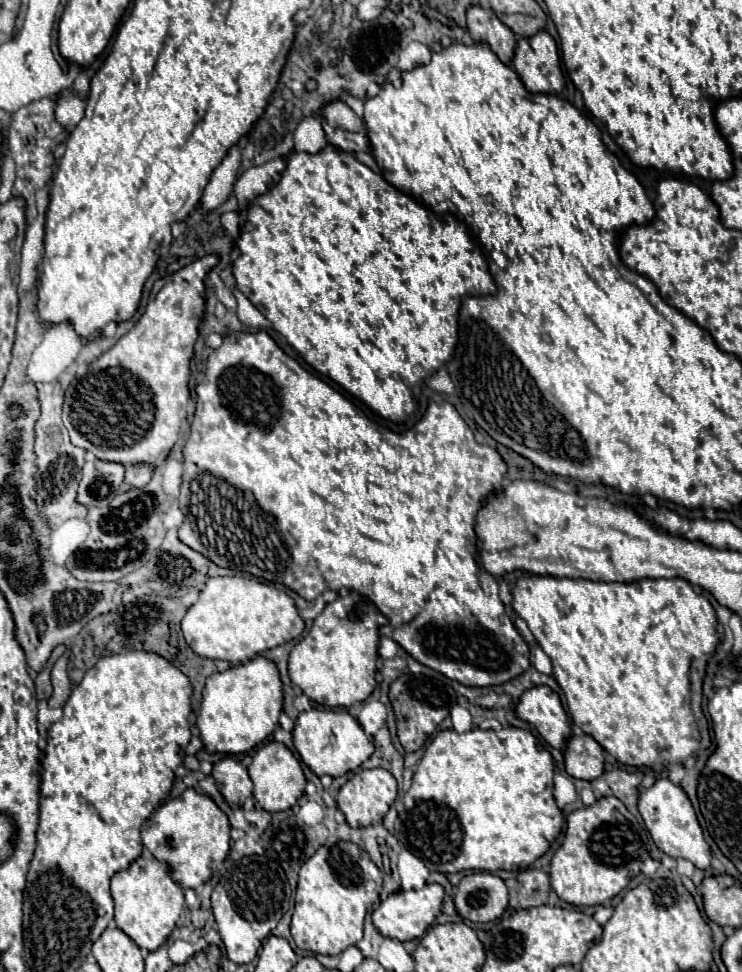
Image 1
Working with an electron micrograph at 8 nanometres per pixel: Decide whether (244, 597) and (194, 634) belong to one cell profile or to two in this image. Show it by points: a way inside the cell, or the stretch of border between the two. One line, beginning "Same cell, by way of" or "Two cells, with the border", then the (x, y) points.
Same cell, by way of (240, 596)

